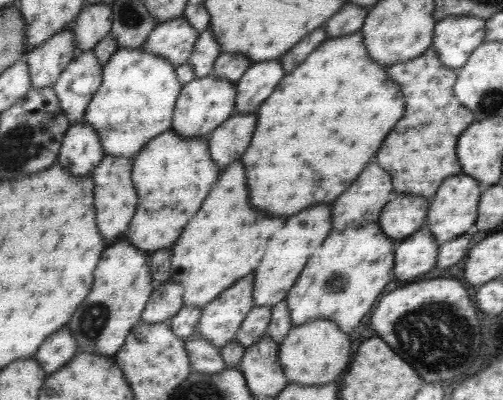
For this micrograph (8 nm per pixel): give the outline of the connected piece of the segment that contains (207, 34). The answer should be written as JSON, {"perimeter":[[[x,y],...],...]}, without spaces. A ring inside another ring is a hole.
{"perimeter":[[[208,27],[198,35],[192,54],[188,58],[188,62],[194,69],[195,78],[202,79],[206,75],[211,75],[214,69],[214,62],[220,55],[220,45],[216,43],[216,39],[212,37],[212,31]]]}

